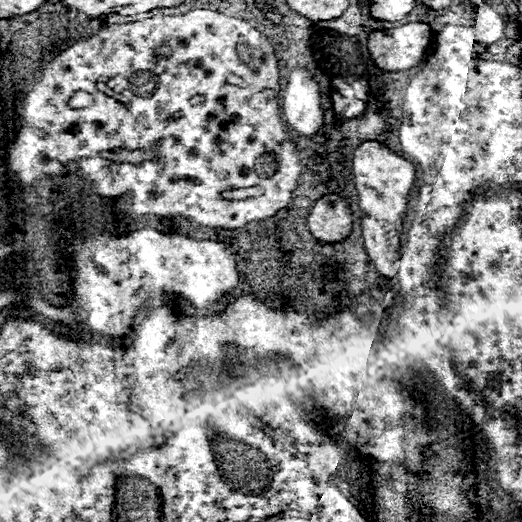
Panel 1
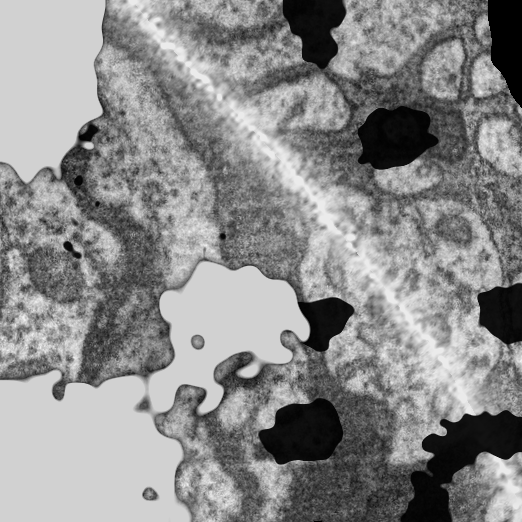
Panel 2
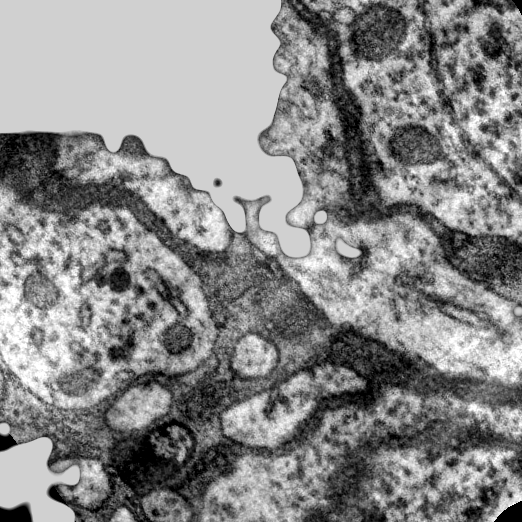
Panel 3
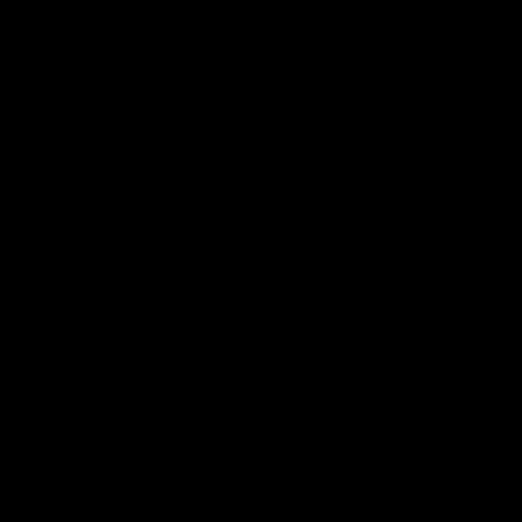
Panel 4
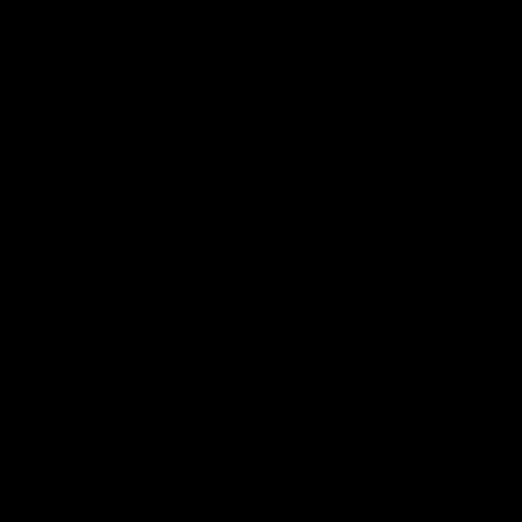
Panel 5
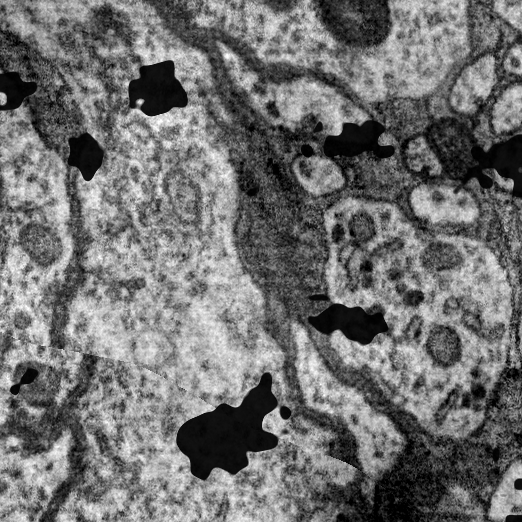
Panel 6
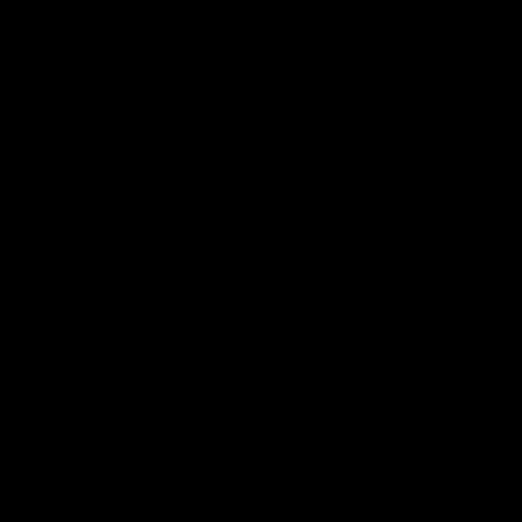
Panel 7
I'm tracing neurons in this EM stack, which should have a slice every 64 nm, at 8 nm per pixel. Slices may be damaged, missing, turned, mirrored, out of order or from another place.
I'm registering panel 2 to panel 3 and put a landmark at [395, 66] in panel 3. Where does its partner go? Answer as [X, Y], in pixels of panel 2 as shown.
[26, 349]

